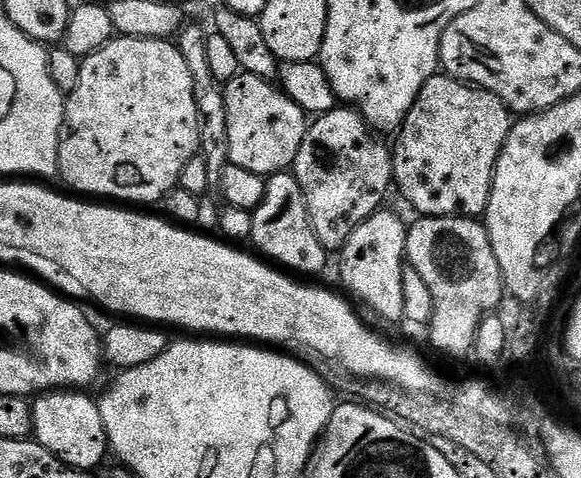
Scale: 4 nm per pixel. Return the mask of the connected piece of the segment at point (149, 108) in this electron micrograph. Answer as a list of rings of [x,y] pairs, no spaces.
[[[115,36],[104,48],[82,59],[80,81],[66,98],[66,124],[58,149],[58,174],[74,189],[71,191],[82,196],[97,196],[122,204],[161,203],[162,197],[178,186],[184,164],[199,153],[198,124],[192,72],[188,72],[188,64],[184,64],[184,56],[177,45],[165,38]]]

